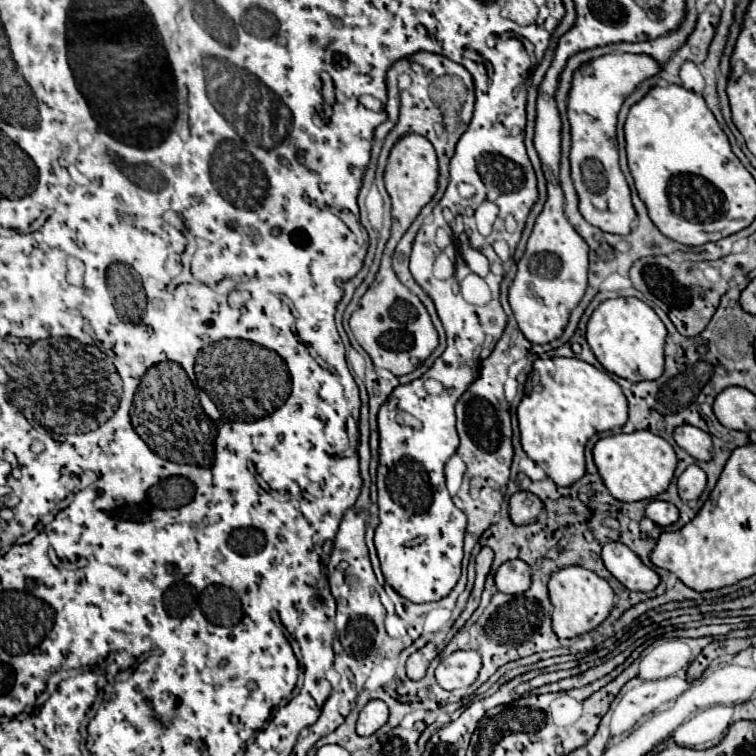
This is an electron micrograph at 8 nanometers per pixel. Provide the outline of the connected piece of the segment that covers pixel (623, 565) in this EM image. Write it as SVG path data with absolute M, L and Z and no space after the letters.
M606 543L602 559L606 569L630 591L652 591L660 583L656 571L646 567L624 543Z

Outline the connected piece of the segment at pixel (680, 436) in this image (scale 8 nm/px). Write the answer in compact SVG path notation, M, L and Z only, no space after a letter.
M678 425L674 429L674 441L696 461L708 461L710 459L710 449L712 449L712 439L706 431L694 427L694 425Z

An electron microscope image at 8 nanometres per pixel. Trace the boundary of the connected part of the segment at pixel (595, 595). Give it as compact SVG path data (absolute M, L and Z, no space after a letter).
M570 565L558 569L548 581L550 601L552 601L552 629L560 639L578 637L586 631L598 627L614 607L614 591L606 579L598 577L594 571Z

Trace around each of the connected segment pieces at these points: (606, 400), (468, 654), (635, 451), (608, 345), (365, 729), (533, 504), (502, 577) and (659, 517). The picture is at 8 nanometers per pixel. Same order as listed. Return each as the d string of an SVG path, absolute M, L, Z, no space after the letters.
M550 357L536 359L532 371L524 385L524 397L520 401L520 443L526 455L544 469L544 473L560 487L568 487L578 481L584 471L584 445L594 433L608 431L614 427L622 427L628 419L628 401L620 389L620 385L606 373L596 369L594 365L576 359L576 357Z
M454 651L436 667L436 681L446 691L468 687L476 681L480 667L482 661L476 651Z
M634 431L598 439L598 443L594 445L594 463L610 495L614 495L618 501L632 503L640 499L652 499L658 493L666 491L678 459L672 445L662 437L650 431Z
M616 297L600 303L586 325L586 339L592 353L608 373L632 383L658 379L662 375L666 327L654 309L636 297Z
M370 701L360 711L360 719L356 723L356 733L368 737L374 731L378 731L386 721L388 721L388 707L386 707L386 703L384 701Z
M518 491L510 497L510 519L516 525L530 525L542 513L542 501L530 491Z
M520 559L506 561L496 571L494 581L498 591L506 595L520 595L530 587L530 567Z
M650 501L646 507L646 517L650 517L656 525L672 525L674 521L678 521L678 509L676 505L672 505L670 501Z

